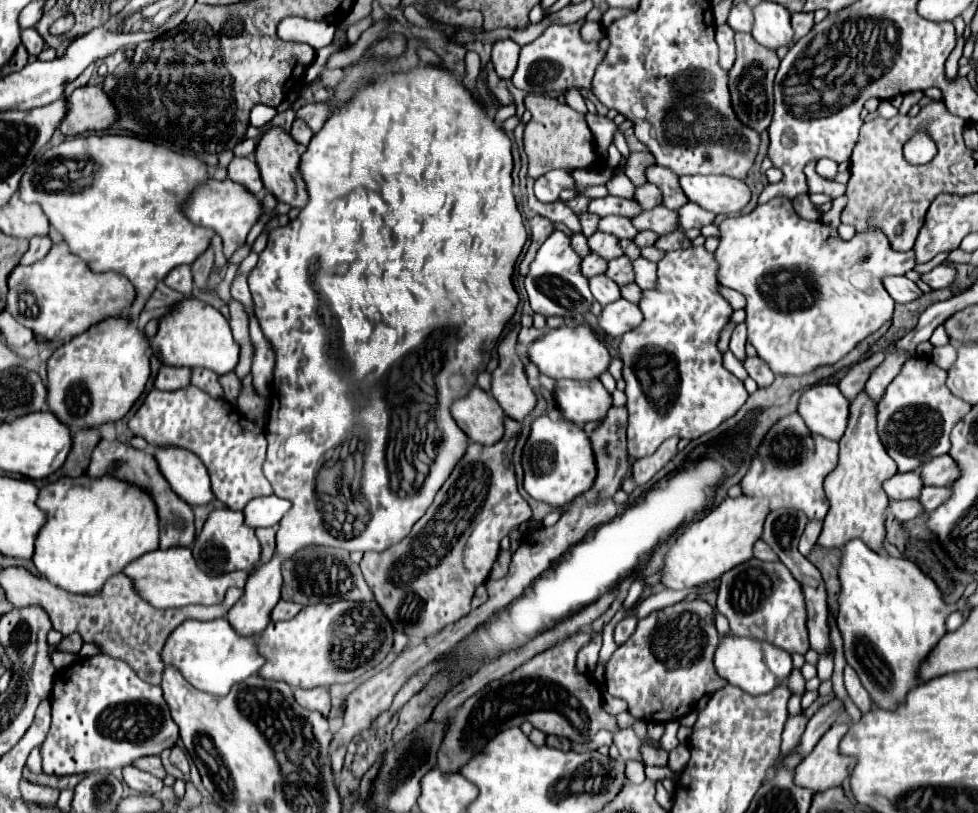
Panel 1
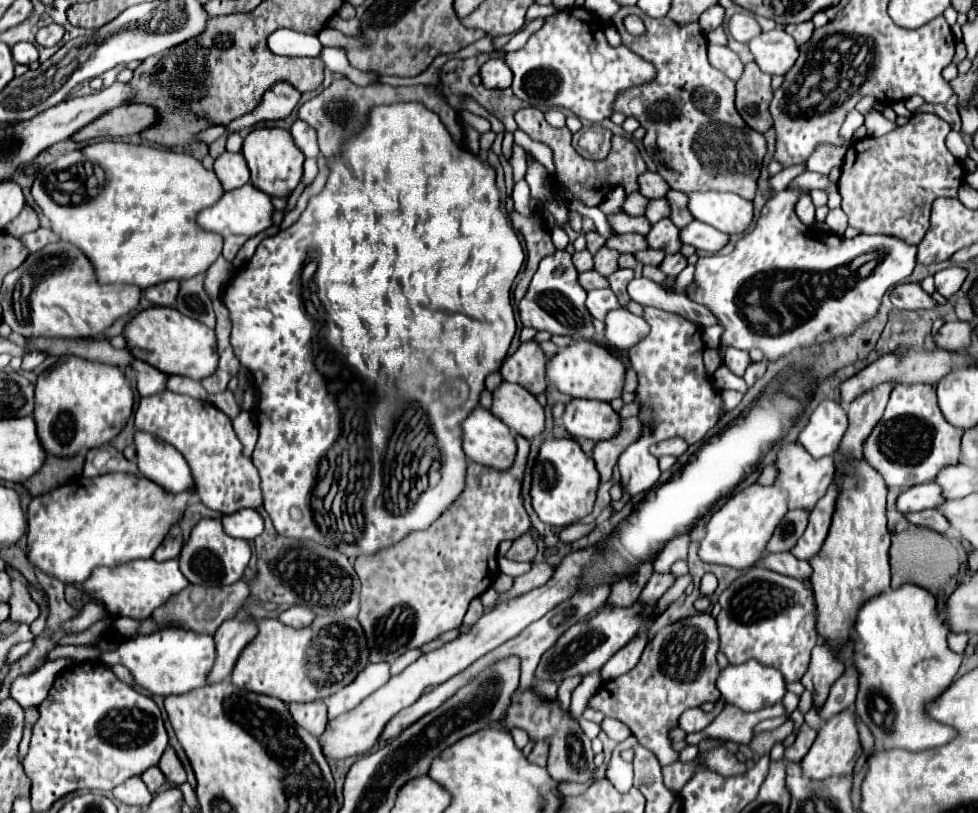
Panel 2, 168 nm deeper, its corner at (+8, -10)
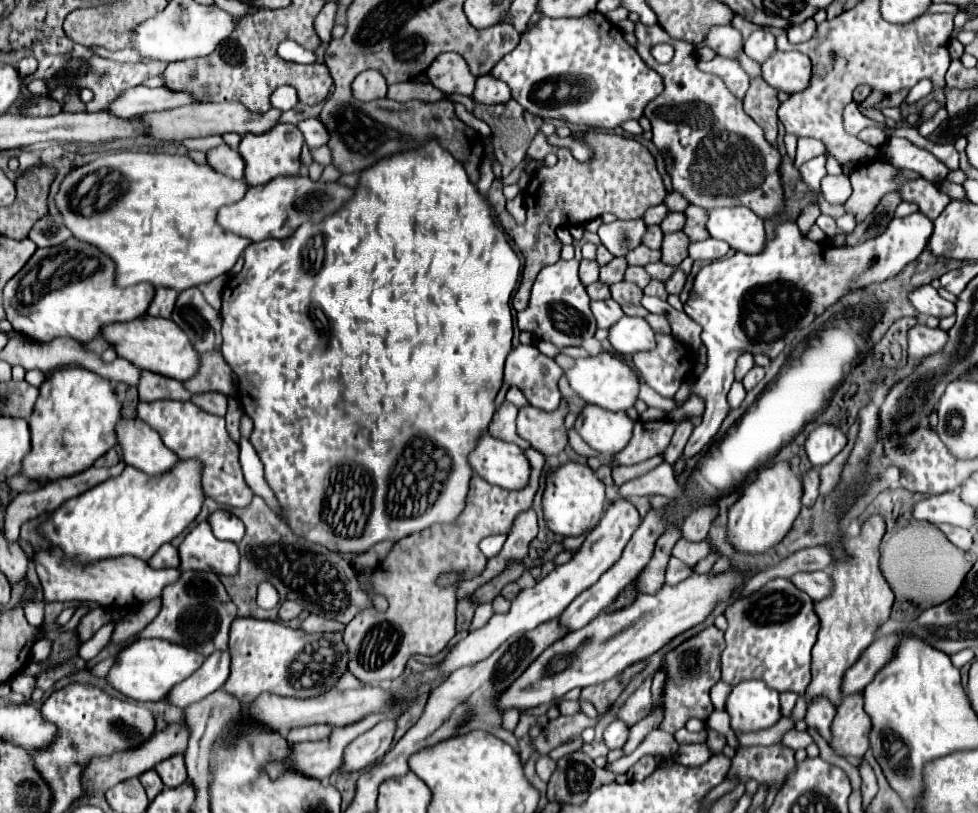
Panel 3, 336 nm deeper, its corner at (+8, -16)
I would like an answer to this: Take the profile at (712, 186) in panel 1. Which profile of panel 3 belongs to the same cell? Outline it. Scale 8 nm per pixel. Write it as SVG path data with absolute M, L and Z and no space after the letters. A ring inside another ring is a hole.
M746 206L710 210L706 228L712 238L728 242L736 252L758 254L766 246L764 220Z

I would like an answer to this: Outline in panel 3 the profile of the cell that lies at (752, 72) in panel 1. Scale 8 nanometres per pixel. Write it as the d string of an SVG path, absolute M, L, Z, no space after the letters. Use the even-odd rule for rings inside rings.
M754 78L744 98L744 110L748 116L754 116L758 126L762 126L766 140L772 146L776 146L778 136L778 114L776 114L778 106L780 106L778 90L766 84L762 78Z

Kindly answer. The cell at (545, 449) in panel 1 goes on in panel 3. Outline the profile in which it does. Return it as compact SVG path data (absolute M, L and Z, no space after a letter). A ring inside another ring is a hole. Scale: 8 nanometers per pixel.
M566 462L564 466L548 474L548 486L544 492L544 520L548 528L560 536L582 536L594 530L604 514L604 484L596 478L590 466Z

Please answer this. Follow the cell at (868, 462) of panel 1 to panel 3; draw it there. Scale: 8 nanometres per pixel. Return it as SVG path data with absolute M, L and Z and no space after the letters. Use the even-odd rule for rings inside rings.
M872 516L864 522L862 532L856 538L846 538L844 546L848 556L834 564L832 580L834 592L830 598L816 602L816 614L820 618L818 642L812 648L812 682L808 684L804 698L826 696L834 700L834 706L842 702L842 678L844 672L860 658L860 654L876 640L876 632L890 618L894 594L878 568L878 546L884 536L884 520Z

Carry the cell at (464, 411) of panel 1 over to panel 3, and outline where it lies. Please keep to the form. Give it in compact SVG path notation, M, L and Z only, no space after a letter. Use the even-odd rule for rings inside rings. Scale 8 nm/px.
M482 434L476 450L470 454L472 470L488 484L518 490L530 480L530 464L524 450L512 442L494 440L490 434Z

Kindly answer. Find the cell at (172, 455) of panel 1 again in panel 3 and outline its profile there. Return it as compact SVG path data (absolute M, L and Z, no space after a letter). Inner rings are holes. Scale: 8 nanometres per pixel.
M120 418L116 440L120 442L124 462L146 474L162 474L178 462L178 456L162 444L158 432L142 424L142 420Z

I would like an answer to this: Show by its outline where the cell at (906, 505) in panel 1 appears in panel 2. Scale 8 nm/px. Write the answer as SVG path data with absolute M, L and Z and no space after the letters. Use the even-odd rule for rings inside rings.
M922 510L922 512L914 512L914 514L906 514L906 520L914 526L926 526L926 528L942 532L942 534L948 532L948 528L950 528L948 520L938 510Z

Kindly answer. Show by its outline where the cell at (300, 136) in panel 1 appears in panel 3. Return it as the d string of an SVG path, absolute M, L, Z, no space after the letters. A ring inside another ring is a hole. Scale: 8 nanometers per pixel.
M306 118L306 120L302 120L302 122L298 124L298 128L302 130L304 140L306 140L306 144L308 144L310 148L322 146L322 144L326 144L326 142L330 140L330 134L328 134L326 126L324 126L318 118Z

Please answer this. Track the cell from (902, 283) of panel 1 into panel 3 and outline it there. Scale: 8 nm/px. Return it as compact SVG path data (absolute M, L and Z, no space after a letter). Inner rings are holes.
M922 286L910 294L910 302L922 316L952 316L956 314L956 306L948 300L944 300L936 288L932 286Z

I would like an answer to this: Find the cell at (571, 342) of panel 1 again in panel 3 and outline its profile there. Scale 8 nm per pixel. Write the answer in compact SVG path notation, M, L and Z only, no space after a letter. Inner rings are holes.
M608 352L576 360L574 368L570 368L566 372L566 376L568 376L574 392L578 392L578 396L584 402L602 406L606 410L614 410L614 412L616 410L628 410L634 406L634 402L638 398L640 380L638 380L636 372L626 362L622 362L620 358L616 358L614 354L608 354Z

